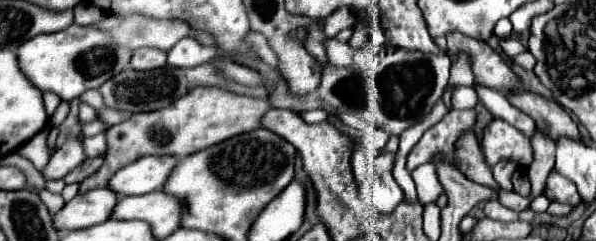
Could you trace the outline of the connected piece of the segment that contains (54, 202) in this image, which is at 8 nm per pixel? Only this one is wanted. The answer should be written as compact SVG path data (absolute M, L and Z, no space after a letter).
M41 190L41 192L37 192L39 196L41 196L41 200L43 200L43 204L49 208L49 212L51 214L55 214L59 208L63 208L63 204L65 204L65 200L59 196L59 194L51 194L49 190Z

